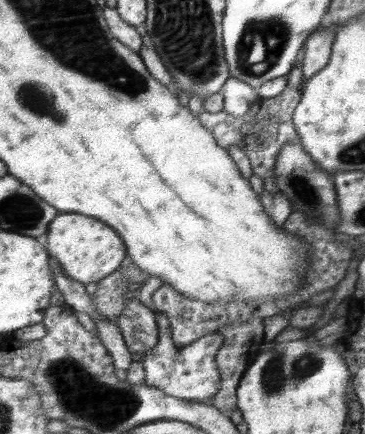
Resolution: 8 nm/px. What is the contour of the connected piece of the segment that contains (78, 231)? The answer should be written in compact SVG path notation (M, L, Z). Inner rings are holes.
M70 211L61 212L52 224L49 227L46 248L50 248L50 256L54 256L60 269L75 282L84 286L92 282L98 283L117 271L124 262L126 246L121 234L101 220Z

